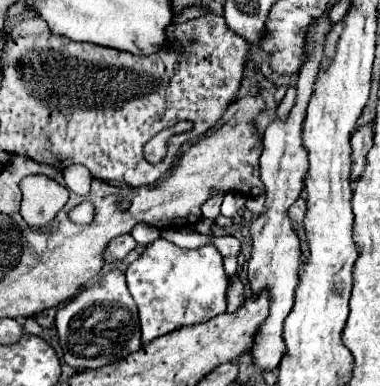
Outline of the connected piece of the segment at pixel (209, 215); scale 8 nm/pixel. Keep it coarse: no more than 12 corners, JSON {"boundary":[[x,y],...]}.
{"boundary":[[214,191],[202,205],[202,217],[214,221],[220,215],[224,193]]}

